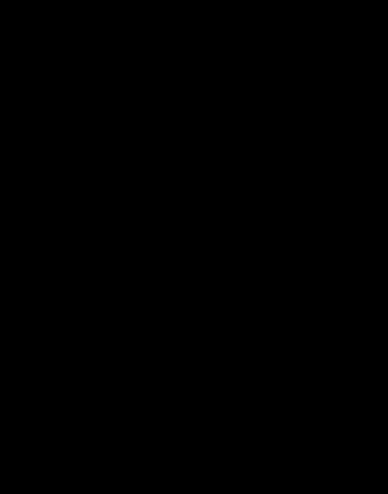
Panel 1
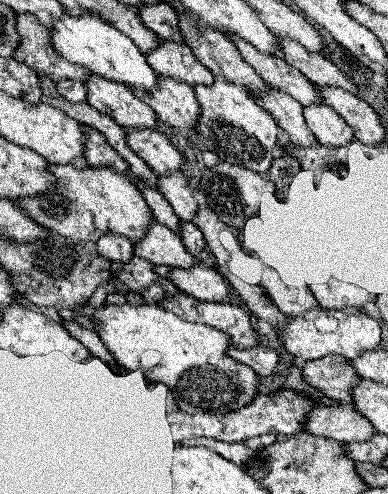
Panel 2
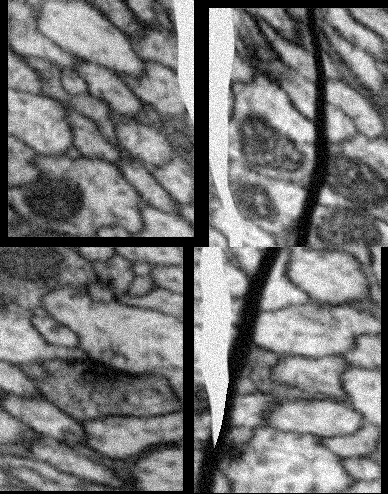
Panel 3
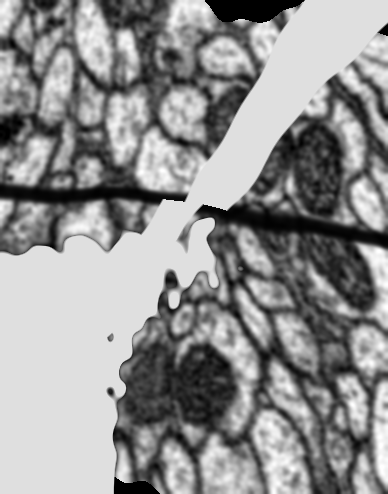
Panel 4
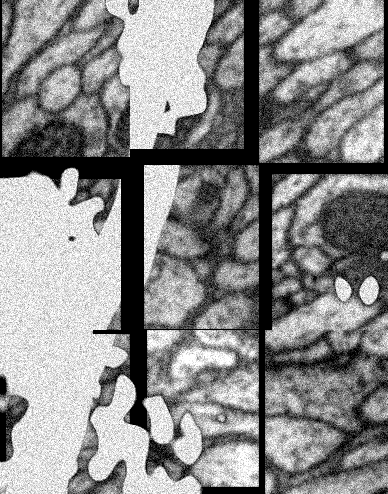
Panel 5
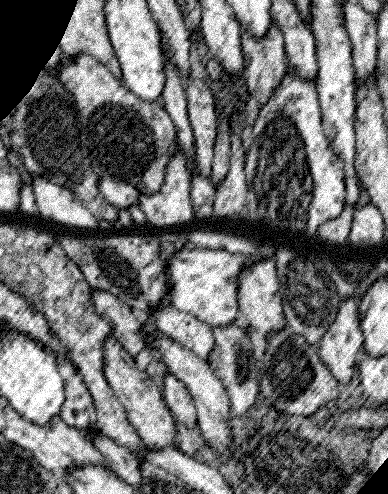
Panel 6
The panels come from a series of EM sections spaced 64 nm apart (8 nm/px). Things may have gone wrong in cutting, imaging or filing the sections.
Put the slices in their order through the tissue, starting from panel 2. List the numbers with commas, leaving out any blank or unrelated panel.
2, 3, 4, 5, 6

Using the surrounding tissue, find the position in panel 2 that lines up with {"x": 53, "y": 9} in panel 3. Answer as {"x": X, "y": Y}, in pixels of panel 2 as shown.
{"x": 52, "y": 16}

